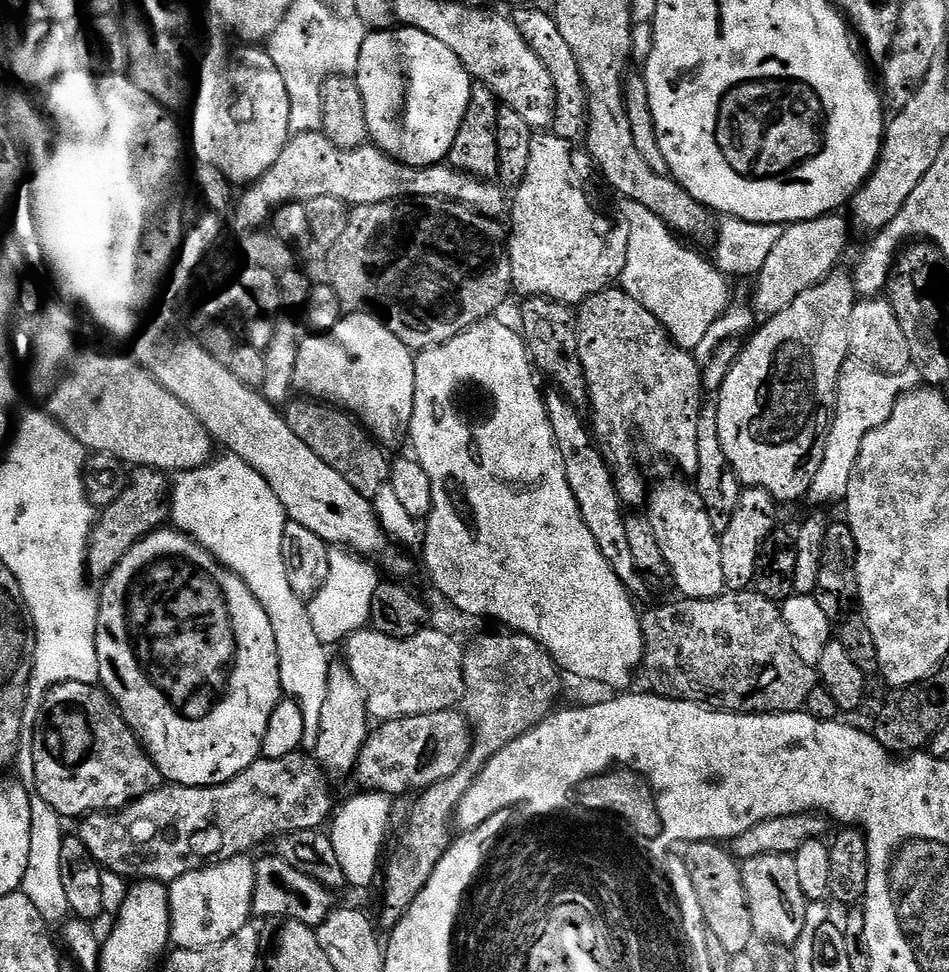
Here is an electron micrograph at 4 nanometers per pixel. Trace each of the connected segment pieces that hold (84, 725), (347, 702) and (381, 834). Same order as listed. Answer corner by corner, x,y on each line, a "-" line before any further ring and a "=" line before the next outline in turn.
82,682
55,684
44,696
32,736
32,772
36,775
35,795
40,796
61,818
83,818
94,812
110,812
133,804
138,798
161,787
162,777
156,763
148,757
140,739
120,715
112,697
99,687
=
329,663
326,678
326,703
322,706
322,718
318,730
318,742
314,759
329,777
344,776
355,769
362,746
368,740
370,717
362,686
350,674
347,663
=
368,790
360,795
364,796
356,796
349,802
348,812
335,813
330,824
330,835
334,842
334,850
338,850
338,862
342,862
345,881
356,888
368,888
375,880
377,883
378,873
382,868
380,851
383,850
384,839
388,836
388,824
393,823
394,800
385,792

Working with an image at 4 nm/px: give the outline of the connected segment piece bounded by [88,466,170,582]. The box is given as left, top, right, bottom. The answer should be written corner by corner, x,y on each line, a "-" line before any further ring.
156,468
131,469
126,490
122,490
118,502
99,513
92,525
92,536
88,539
88,574
93,581
103,581
126,558
126,554
138,541
152,532
165,527
170,520
170,480

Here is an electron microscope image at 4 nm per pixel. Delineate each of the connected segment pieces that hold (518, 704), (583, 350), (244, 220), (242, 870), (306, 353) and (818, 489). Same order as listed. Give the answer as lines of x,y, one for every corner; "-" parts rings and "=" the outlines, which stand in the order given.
508,630
503,634
505,636
480,636
464,648
462,711
472,725
472,749
458,774
450,774
450,778
423,789
415,797
416,805
407,813
404,833
396,844
396,853
389,864
387,861
382,872
384,905
380,908
380,920
378,916
381,929
396,928
418,894
422,894
430,874
433,874
454,839
458,802
462,802
462,794
470,790
474,778
484,769
486,762
490,762
498,750
536,728
557,707
562,673
548,651
534,642
534,638
521,632
=
609,286
579,305
576,341
582,370
588,383
588,404
592,408
590,424
594,429
594,439
616,477
616,492
620,496
620,503
632,510
639,509
636,507
639,504
641,507
646,500
646,487
644,488
644,476
635,460
636,435
640,435
640,440
646,447
653,448
658,455
665,456
682,471
695,474
698,470
698,418
702,407
701,365
689,349
679,348
674,343
658,322
658,318
654,318
654,314
650,314
650,310
642,306
642,302
638,302
619,286
=
323,131
295,133
282,154
278,154
278,162
274,162
262,178
247,185
243,192
244,197
241,200
239,197
234,208
236,228
240,234
263,229
283,204
307,204
314,198
342,198
342,202
355,206
406,200
413,196
437,196
466,204
483,216
493,218
503,217
503,212
505,215
510,208
509,197
504,197
503,190
491,179
473,176
447,162
432,164
428,168
412,168
375,146
340,150
324,136
=
247,855
209,863
197,872
172,881
168,901
172,907
172,938
176,948
212,948
230,939
250,922
255,863
=
352,310
341,316
331,332
301,339
294,388
355,416
385,449
393,450
405,447
412,430
415,369
413,349
394,338
379,316
=
849,362
840,371
836,387
836,406
832,413
832,422
828,429
828,437
824,443
822,466
818,466
818,474
814,474
814,482
810,486
806,500
812,506
828,506
836,504
848,495
850,474
858,462
858,450
862,450
862,438
870,434
894,410
898,398
904,392
921,387
922,381
916,368
907,368
902,374
882,374
878,370
868,368
864,364

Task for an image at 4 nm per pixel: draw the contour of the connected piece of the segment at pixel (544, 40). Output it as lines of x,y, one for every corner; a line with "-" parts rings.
520,8
516,13
511,13
511,20
516,23
518,30
532,50
540,58
554,78
554,90
556,91
556,109
554,110
554,122
551,131
558,138
568,141
569,144
579,145
588,134
588,94
583,72
578,64
578,58
574,56
574,50
570,50
566,38
562,38
562,30
558,30
555,15
551,11
543,12
540,8

